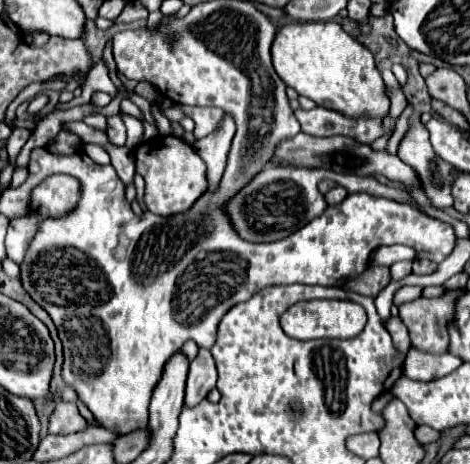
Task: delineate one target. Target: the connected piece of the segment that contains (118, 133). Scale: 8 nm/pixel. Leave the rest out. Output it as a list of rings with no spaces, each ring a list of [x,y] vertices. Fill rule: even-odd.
[[[120,115],[107,117],[106,133],[109,141],[116,146],[124,146],[126,143],[126,128]]]

